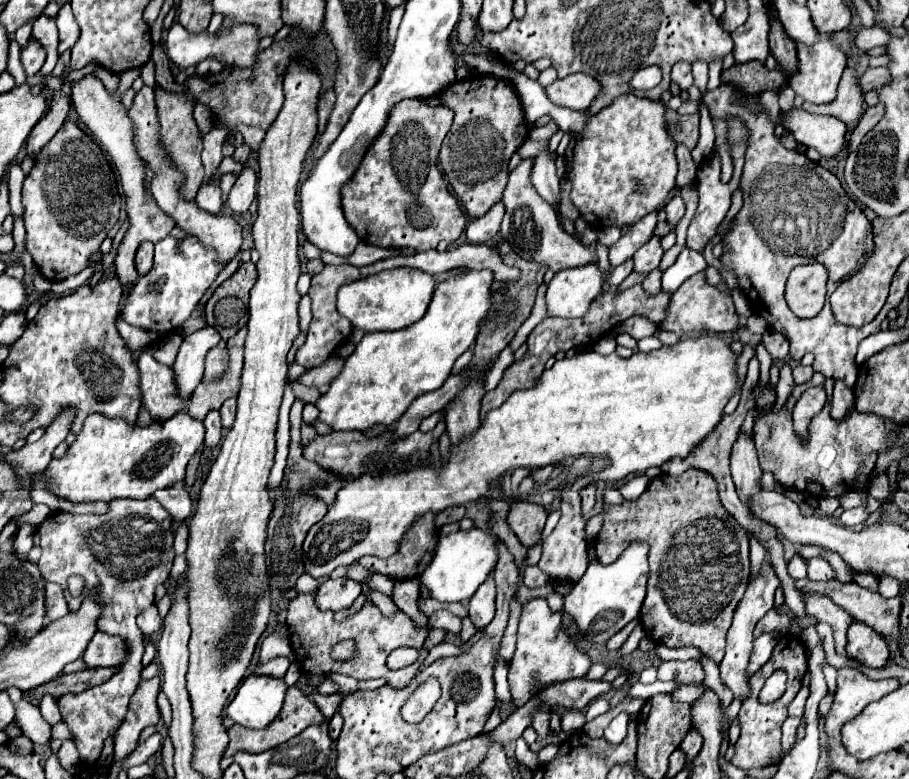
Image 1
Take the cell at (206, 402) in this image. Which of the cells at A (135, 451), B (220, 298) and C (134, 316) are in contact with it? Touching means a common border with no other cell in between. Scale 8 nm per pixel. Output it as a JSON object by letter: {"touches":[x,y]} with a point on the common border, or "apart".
{"A":{"touches":[193,417]},"B":{"touches":[235,332]},"C":"apart"}

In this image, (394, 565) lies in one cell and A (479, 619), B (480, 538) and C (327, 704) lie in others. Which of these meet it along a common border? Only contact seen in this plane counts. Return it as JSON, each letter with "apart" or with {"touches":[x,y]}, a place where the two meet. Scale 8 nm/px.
{"A":"apart","B":{"touches":[431,558]},"C":"apart"}

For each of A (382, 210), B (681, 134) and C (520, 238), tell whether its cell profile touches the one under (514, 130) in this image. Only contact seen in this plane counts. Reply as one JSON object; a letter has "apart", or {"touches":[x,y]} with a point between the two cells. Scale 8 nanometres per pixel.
{"A":{"touches":[440,166]},"B":"apart","C":{"touches":[505,186]}}

